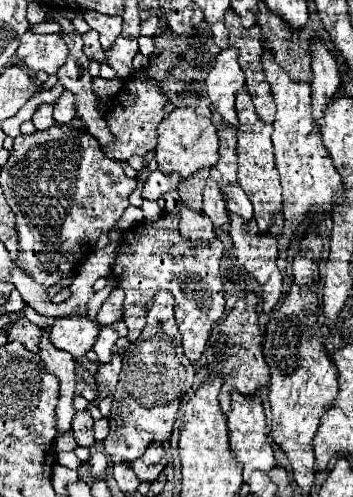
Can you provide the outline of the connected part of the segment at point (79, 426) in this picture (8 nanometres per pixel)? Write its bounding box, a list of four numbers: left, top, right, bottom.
[72,410,94,446]

